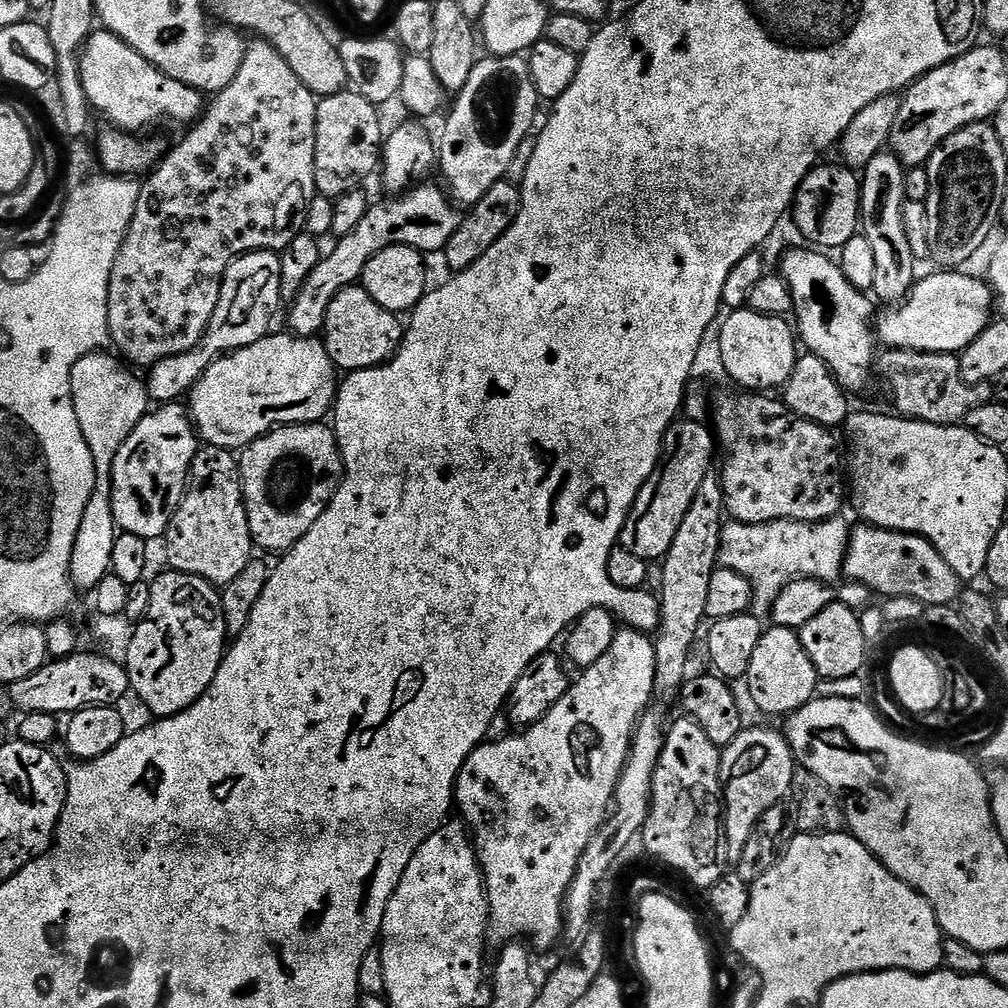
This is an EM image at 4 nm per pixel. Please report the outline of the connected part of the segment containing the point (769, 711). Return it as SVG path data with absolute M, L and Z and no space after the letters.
M772 626L761 634L750 658L746 683L749 698L768 716L787 718L811 702L818 692L818 677L797 629Z

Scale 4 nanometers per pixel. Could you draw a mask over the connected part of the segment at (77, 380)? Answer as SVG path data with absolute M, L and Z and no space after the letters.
M102 350L92 352L80 358L71 371L71 394L74 398L75 414L78 415L78 422L82 427L83 440L94 458L96 478L96 489L94 494L90 494L90 502L86 502L86 514L82 514L82 526L78 526L72 555L73 581L88 590L97 588L104 576L112 571L114 542L118 535L112 505L113 460L125 444L126 438L150 408L150 397L145 383L130 374L130 370L115 355L112 357L108 354L111 353Z

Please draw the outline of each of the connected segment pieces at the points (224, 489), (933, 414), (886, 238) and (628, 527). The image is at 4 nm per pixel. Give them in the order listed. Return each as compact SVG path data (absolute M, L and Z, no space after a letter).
M204 446L197 451L182 502L168 523L167 540L168 560L172 563L169 565L175 571L202 578L207 584L229 584L238 578L238 574L242 574L242 570L246 570L248 561L254 556L254 541L244 505L244 488L240 484L240 466L237 457L229 449Z
M888 350L879 357L878 376L884 379L892 391L892 404L899 415L910 420L931 424L960 424L977 404L993 399L991 383L967 384L960 376L960 362L955 355L946 352L905 352Z
M885 150L862 169L860 185L860 222L862 235L874 250L874 286L872 292L877 301L885 300L888 306L896 306L908 299L908 293L918 279L918 261L910 250L910 238L904 225L904 174L905 165Z
M677 419L665 432L660 461L642 486L620 531L619 543L630 554L638 554L638 558L649 562L663 561L674 542L674 534L678 534L678 526L682 526L682 518L686 518L686 510L690 510L690 502L694 502L694 494L698 494L698 486L702 486L702 478L713 471L712 451L715 453L718 448L713 429L707 423L684 419Z

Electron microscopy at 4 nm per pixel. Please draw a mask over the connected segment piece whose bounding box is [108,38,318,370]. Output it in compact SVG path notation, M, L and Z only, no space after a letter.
M259 38L253 41L253 44L251 41L245 47L242 66L238 66L238 74L234 74L234 82L230 82L226 90L215 93L213 100L216 101L213 104L211 101L206 115L187 129L188 137L173 152L171 149L156 165L151 175L141 183L134 218L130 222L118 258L114 262L114 270L110 274L108 287L108 334L114 348L116 344L117 350L115 351L129 365L137 364L141 370L153 368L158 362L162 362L162 358L186 354L194 346L198 346L198 342L204 337L204 331L210 326L210 318L214 318L214 306L218 306L218 294L222 290L224 281L223 274L230 266L230 262L237 256L245 256L247 252L279 253L286 246L290 246L294 237L305 231L308 207L318 195L314 182L314 142L316 141L318 98L313 92L306 90L306 86L302 86L298 74L294 74L294 70L286 66L286 58L282 58L282 54L274 50L274 46L270 46L267 40Z

